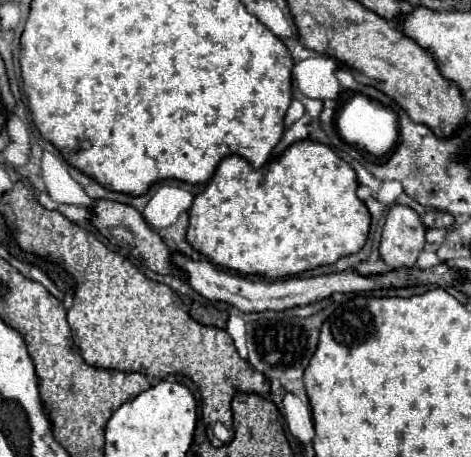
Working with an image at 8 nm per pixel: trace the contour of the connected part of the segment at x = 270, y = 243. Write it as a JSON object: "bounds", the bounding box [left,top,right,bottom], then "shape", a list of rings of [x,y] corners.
{"bounds":[187,142,371,280],"shape":[[[295,142],[279,160],[259,170],[249,166],[245,158],[231,154],[219,162],[207,188],[195,196],[189,210],[187,240],[213,264],[237,270],[239,274],[267,276],[271,280],[295,276],[323,264],[335,264],[339,258],[359,252],[369,234],[371,216],[367,206],[357,198],[357,186],[355,170],[321,142]]]}

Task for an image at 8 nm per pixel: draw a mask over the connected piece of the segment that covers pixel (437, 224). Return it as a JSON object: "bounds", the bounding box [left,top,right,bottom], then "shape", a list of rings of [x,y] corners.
{"bounds":[423,210,453,228],"shape":[[[429,210],[425,216],[423,216],[423,224],[427,228],[449,228],[453,224],[453,214],[449,212],[443,212],[443,210]]]}

